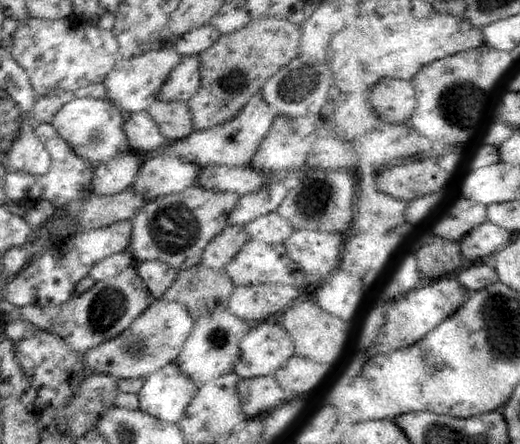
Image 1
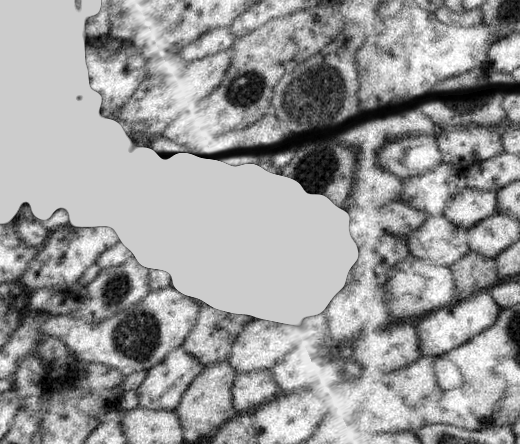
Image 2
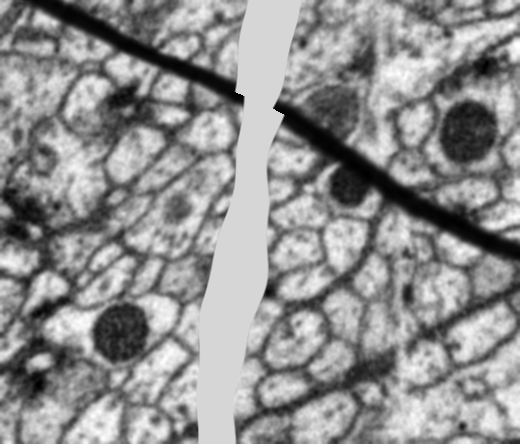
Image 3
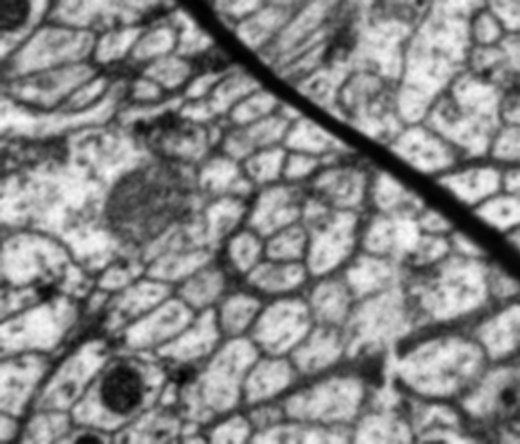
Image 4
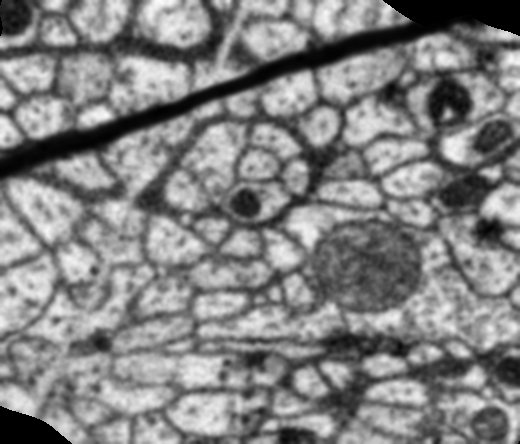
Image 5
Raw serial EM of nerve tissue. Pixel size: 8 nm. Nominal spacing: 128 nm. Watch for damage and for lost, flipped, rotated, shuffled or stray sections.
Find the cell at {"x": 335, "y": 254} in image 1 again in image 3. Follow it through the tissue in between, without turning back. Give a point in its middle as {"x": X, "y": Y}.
{"x": 345, "y": 243}

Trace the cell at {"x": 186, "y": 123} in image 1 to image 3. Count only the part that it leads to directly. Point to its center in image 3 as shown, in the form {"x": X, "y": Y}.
{"x": 172, "y": 88}

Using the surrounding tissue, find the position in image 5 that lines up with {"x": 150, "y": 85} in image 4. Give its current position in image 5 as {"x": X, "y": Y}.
{"x": 324, "y": 375}

